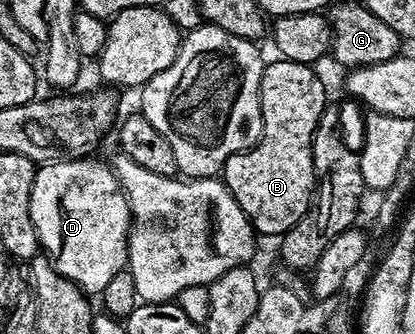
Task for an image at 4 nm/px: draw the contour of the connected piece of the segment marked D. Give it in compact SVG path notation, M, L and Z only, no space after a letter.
M60 159L50 163L43 163L36 168L35 178L33 179L33 191L29 195L29 215L33 219L33 227L39 236L39 244L42 252L50 257L55 269L65 279L69 279L78 289L83 290L88 295L102 294L105 283L113 279L113 275L124 272L127 269L127 242L131 236L131 208L127 202L127 196L124 195L119 181L115 178L115 170L110 164L103 161L91 161L92 159Z

